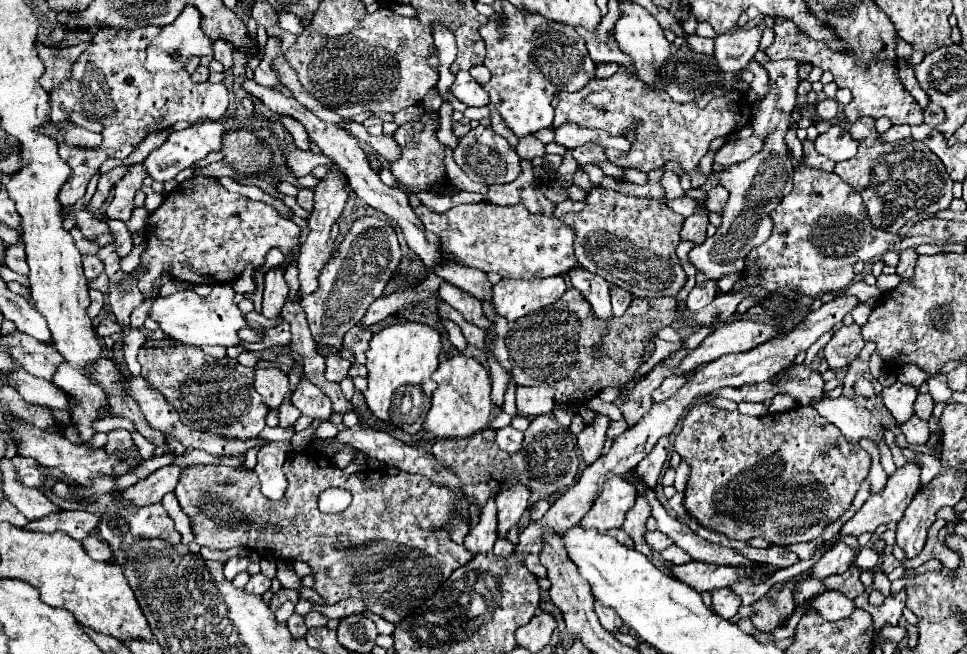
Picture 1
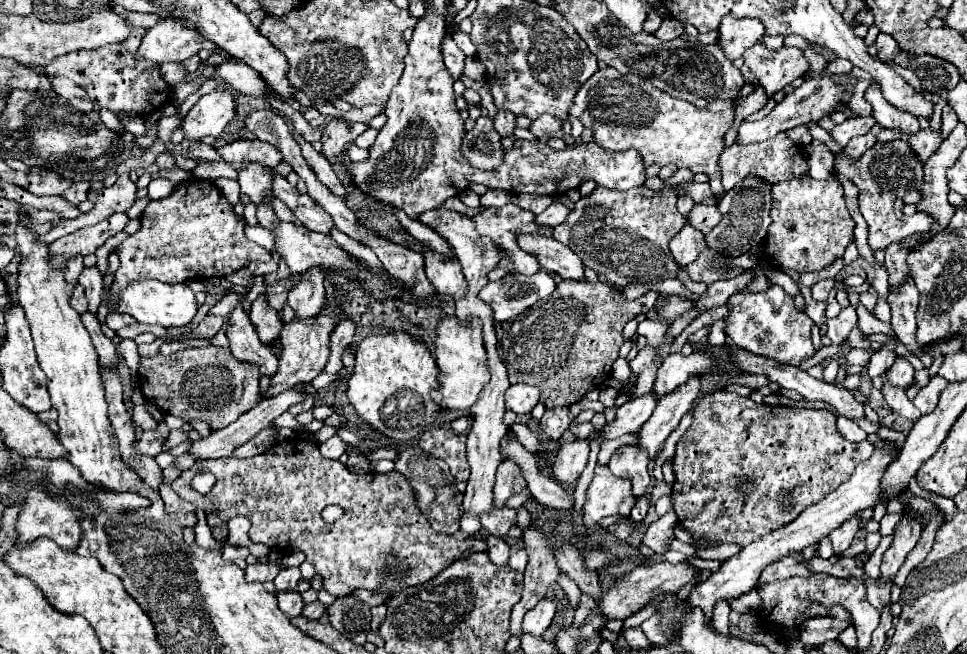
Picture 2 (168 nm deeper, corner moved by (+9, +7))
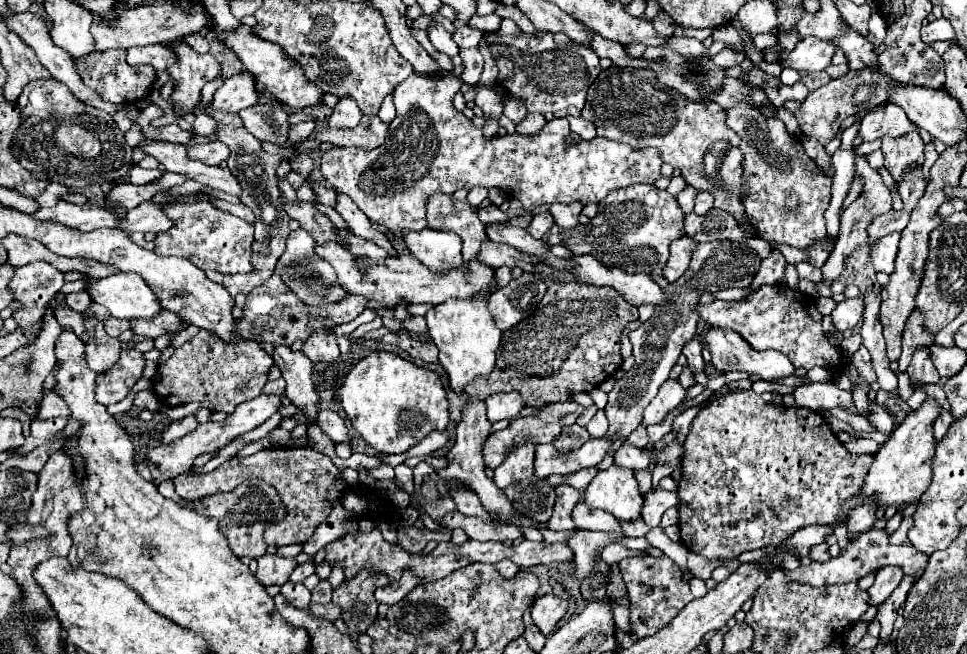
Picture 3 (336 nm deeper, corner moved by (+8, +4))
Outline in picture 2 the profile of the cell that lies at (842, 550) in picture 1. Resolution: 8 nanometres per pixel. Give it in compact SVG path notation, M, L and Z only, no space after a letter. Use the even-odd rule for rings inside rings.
M852 517L852 519L844 521L840 527L836 527L828 535L828 539L832 541L832 547L834 547L834 555L842 555L852 545L852 541L854 541L854 537L856 537L858 531L860 531L858 517Z

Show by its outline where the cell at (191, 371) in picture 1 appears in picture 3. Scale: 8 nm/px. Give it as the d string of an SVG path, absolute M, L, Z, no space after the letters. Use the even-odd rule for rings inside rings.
M199 330L189 342L173 352L173 356L157 368L153 380L153 392L167 406L181 406L189 402L209 400L215 404L215 410L231 414L237 404L253 400L261 394L267 374L273 366L273 358L257 344L249 340L225 342L217 338L215 332Z

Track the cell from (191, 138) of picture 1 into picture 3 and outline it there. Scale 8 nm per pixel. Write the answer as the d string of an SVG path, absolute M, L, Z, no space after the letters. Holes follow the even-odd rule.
M241 72L227 78L227 82L215 92L213 108L239 112L241 108L249 108L257 104L257 100L259 100L259 92L257 92L255 76L249 72Z

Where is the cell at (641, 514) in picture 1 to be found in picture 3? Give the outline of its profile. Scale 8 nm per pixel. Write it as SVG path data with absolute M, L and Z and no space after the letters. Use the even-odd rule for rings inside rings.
M623 444L617 454L615 454L615 464L617 466L627 466L631 470L637 470L637 468L649 468L651 464L651 454L653 452L645 452L633 444Z

